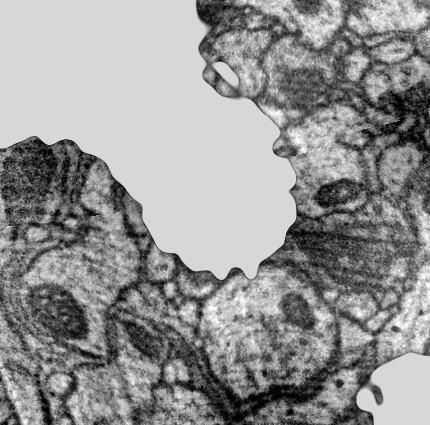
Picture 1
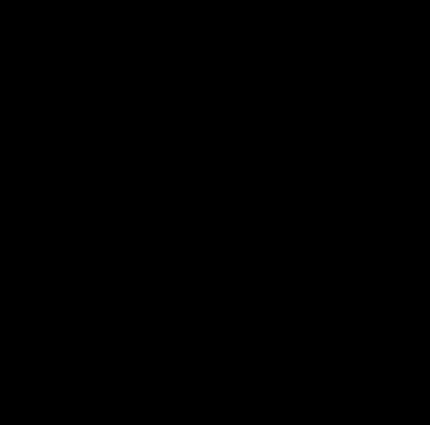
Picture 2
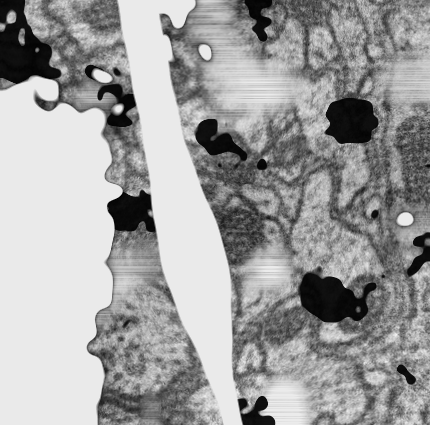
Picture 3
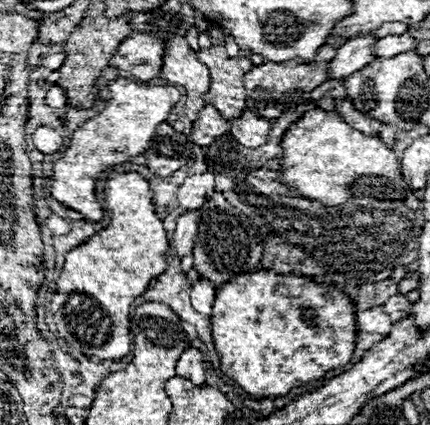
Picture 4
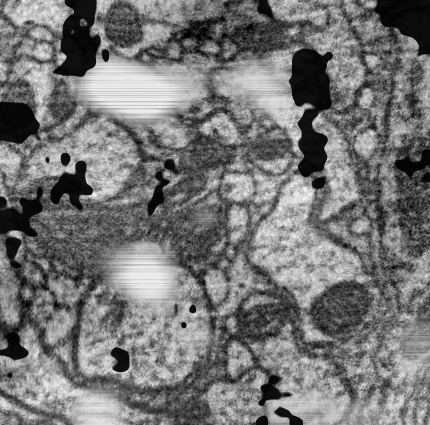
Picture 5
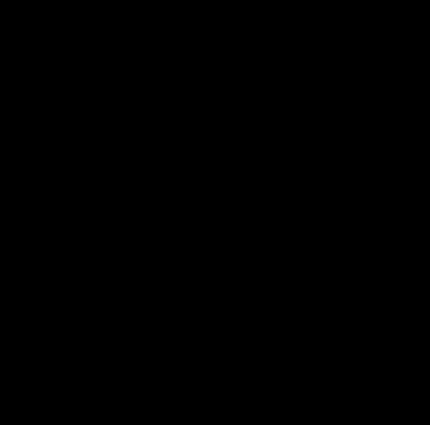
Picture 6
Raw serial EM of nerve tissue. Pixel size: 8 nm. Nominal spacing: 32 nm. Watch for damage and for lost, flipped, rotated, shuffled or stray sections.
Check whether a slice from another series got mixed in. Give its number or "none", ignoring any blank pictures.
none

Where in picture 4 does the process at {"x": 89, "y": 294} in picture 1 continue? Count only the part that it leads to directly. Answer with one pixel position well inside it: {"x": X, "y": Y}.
{"x": 101, "y": 278}

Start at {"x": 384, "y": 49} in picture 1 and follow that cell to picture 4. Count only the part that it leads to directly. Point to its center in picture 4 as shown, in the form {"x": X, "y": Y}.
{"x": 389, "y": 46}

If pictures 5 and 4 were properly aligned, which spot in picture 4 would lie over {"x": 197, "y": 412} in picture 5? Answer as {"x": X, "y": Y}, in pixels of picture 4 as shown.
{"x": 232, "y": 422}

